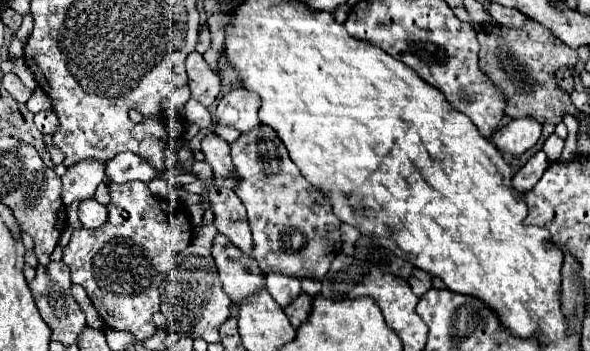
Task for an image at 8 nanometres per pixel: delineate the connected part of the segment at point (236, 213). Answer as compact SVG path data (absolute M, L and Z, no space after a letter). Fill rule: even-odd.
M208 184L208 202L214 212L214 226L220 234L228 236L236 248L252 254L252 234L248 226L248 218L244 214L244 204L236 198L234 190Z

